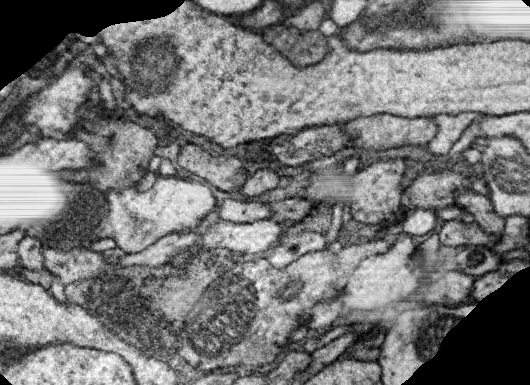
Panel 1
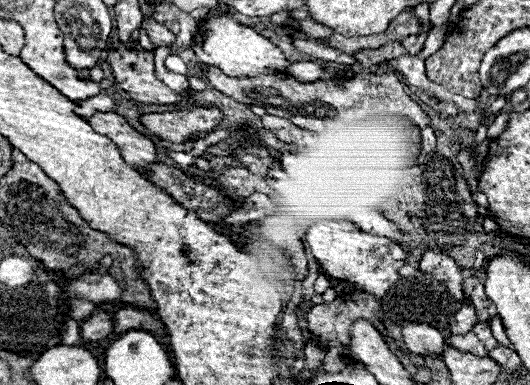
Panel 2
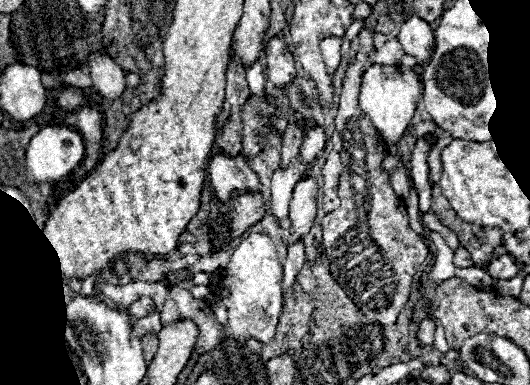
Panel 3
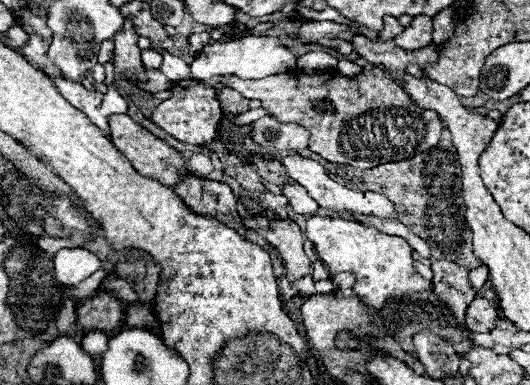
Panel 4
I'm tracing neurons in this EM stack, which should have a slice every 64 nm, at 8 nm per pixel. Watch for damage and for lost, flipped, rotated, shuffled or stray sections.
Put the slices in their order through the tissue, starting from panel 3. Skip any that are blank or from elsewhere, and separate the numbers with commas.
3, 2, 1, 4

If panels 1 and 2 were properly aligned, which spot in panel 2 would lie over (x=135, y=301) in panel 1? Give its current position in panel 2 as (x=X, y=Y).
(x=433, y=211)

